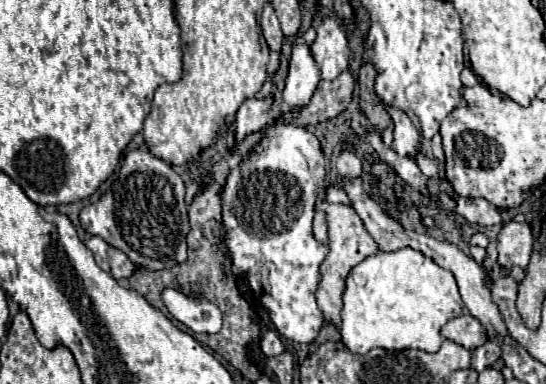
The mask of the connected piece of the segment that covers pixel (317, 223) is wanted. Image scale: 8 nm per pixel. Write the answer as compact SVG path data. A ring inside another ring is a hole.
M316 211L316 215L314 215L314 237L320 243L328 243L328 225L326 225L326 213L324 211Z

